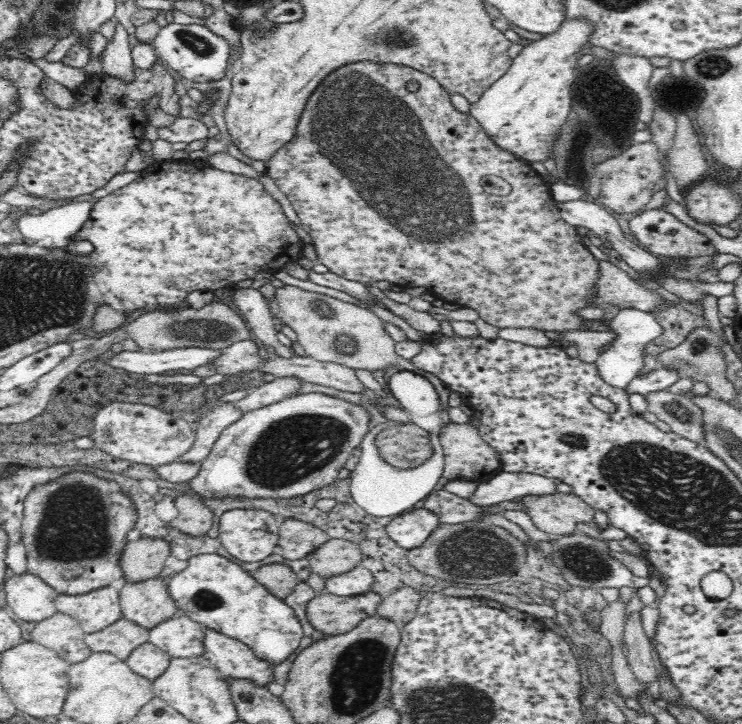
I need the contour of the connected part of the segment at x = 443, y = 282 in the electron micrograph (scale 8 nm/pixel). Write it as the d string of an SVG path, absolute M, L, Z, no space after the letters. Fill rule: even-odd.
M372 61L348 63L333 70L305 102L304 110L296 123L295 137L266 162L266 173L290 200L300 224L310 236L311 244L315 246L318 262L342 278L365 284L388 280L402 288L424 286L441 301L473 308L488 324L499 328L535 328L564 332L581 330L586 321L577 314L577 310L591 306L591 298L595 295L593 286L599 277L598 260L584 247L581 237L576 233L576 227L561 217L560 209L551 196L552 184L544 180L532 168L531 163L496 146L471 113L456 110L451 94L432 75L406 65ZM412 80L418 82L418 90L415 92L406 89L406 84ZM488 174L506 180L512 187L512 192L508 196L495 196L485 192L480 179Z

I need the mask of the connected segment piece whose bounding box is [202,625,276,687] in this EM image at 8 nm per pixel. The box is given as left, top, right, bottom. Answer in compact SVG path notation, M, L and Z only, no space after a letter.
M207 626L204 629L204 654L224 678L249 680L268 686L274 680L272 663L258 659L250 647L239 640L224 636Z

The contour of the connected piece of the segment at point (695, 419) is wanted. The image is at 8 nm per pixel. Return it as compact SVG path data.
M666 390L646 394L648 409L658 421L670 425L671 432L683 438L705 445L703 411L686 395L672 394Z

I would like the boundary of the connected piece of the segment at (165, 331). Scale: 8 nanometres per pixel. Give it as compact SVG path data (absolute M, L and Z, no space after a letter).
M211 302L200 309L180 306L172 311L155 310L143 313L126 324L125 331L142 350L163 351L172 348L210 348L221 351L238 341L250 338L251 331L244 323L244 318L231 307L220 302Z

